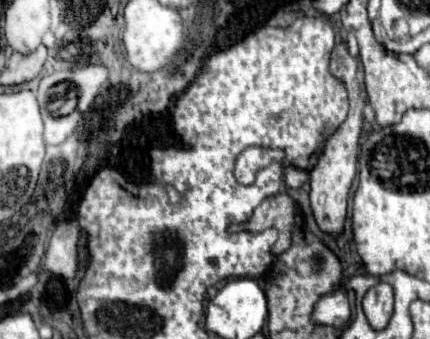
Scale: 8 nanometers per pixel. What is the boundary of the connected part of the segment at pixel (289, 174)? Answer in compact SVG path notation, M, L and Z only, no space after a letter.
M284 167L284 181L288 187L300 187L308 181L308 173L296 167Z

